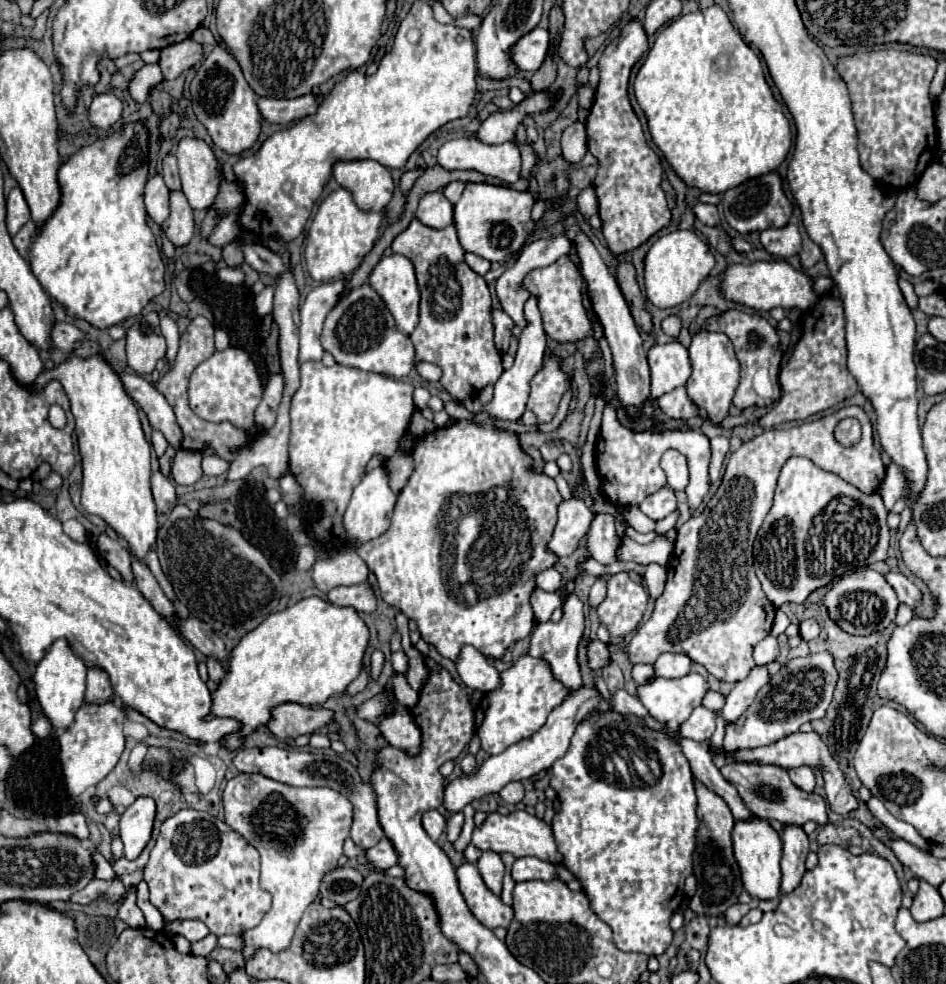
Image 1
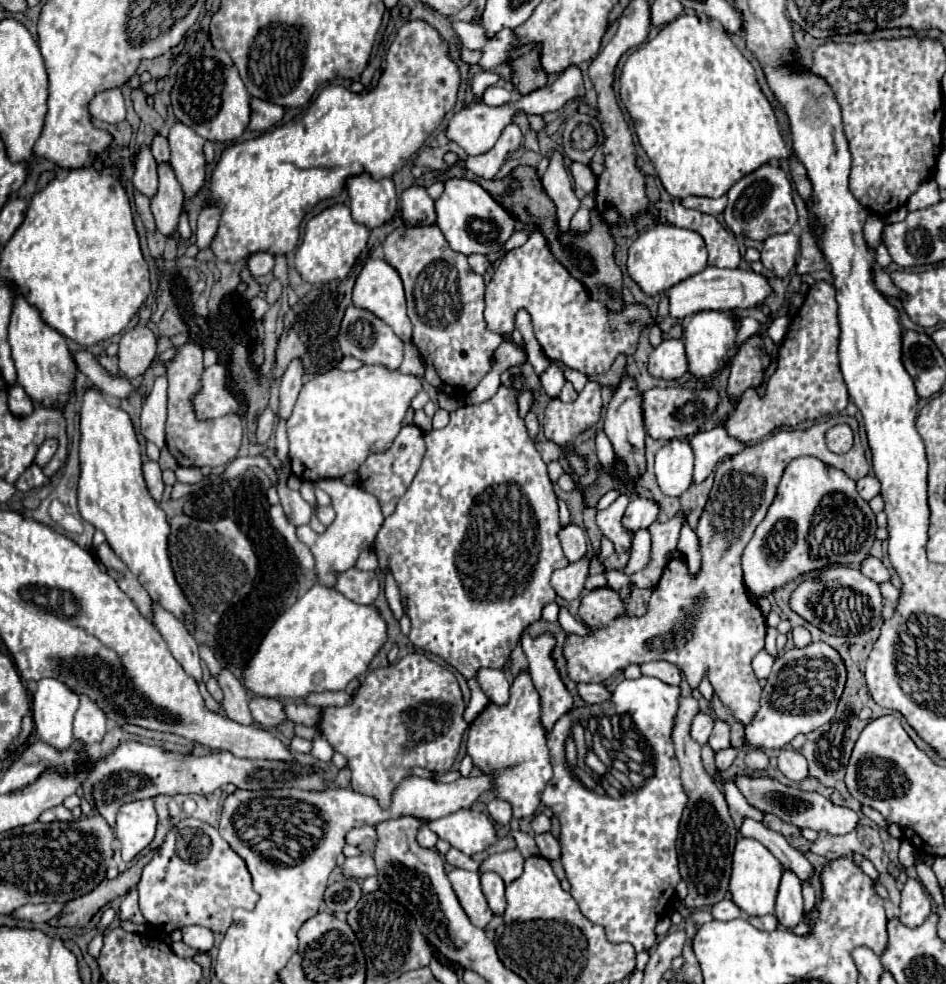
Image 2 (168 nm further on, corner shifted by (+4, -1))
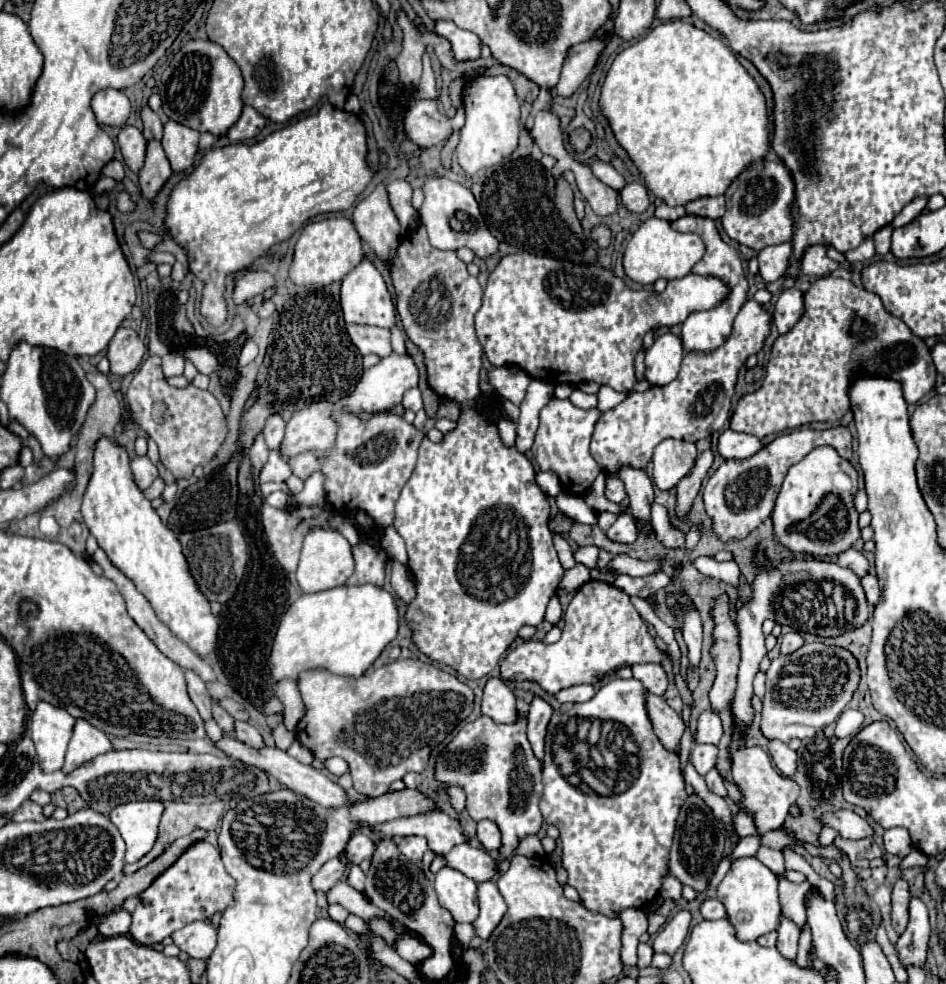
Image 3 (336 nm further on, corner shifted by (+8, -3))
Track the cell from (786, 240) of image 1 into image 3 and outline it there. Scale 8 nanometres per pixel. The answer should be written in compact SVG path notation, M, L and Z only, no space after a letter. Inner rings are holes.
M779 243L771 245L759 251L759 273L763 281L777 281L781 275L785 275L791 259L791 243Z

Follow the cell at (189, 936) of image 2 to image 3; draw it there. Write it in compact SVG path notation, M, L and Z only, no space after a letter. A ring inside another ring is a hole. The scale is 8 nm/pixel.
M207 921L189 923L173 933L173 943L189 957L207 959L217 943L217 931Z

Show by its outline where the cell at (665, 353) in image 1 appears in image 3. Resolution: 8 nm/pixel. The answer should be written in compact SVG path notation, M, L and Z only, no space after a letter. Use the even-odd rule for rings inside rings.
M673 333L659 335L645 355L645 379L655 385L671 383L681 367L683 345Z

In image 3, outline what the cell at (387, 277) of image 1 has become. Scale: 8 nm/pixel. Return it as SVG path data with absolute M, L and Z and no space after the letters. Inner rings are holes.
M363 259L351 273L343 277L341 285L341 309L345 315L347 323L363 323L363 325L373 325L373 327L385 327L391 329L395 327L395 305L391 299L391 293L377 271L377 267L369 261Z

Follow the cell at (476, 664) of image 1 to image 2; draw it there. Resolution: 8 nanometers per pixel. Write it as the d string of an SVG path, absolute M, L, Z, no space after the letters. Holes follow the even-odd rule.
M481 669L477 673L477 681L491 703L505 705L509 701L509 681L501 669Z

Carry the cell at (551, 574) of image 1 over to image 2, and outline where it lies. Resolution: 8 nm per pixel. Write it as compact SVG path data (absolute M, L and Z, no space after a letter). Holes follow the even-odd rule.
M583 557L575 563L569 563L563 569L557 569L551 577L551 585L561 599L573 601L585 589L587 577L589 577L589 557Z

